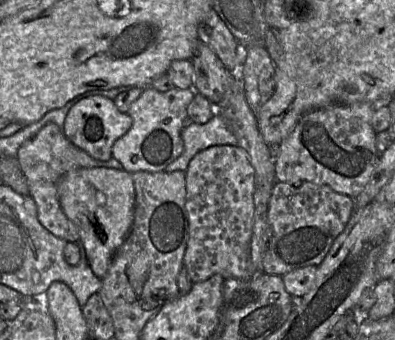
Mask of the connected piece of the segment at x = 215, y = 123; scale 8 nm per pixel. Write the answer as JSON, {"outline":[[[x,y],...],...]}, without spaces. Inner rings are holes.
{"outline":[[[215,113],[205,124],[187,122],[181,131],[182,154],[164,169],[166,172],[186,171],[191,159],[200,151],[215,145],[238,146],[237,139],[225,119]]]}

